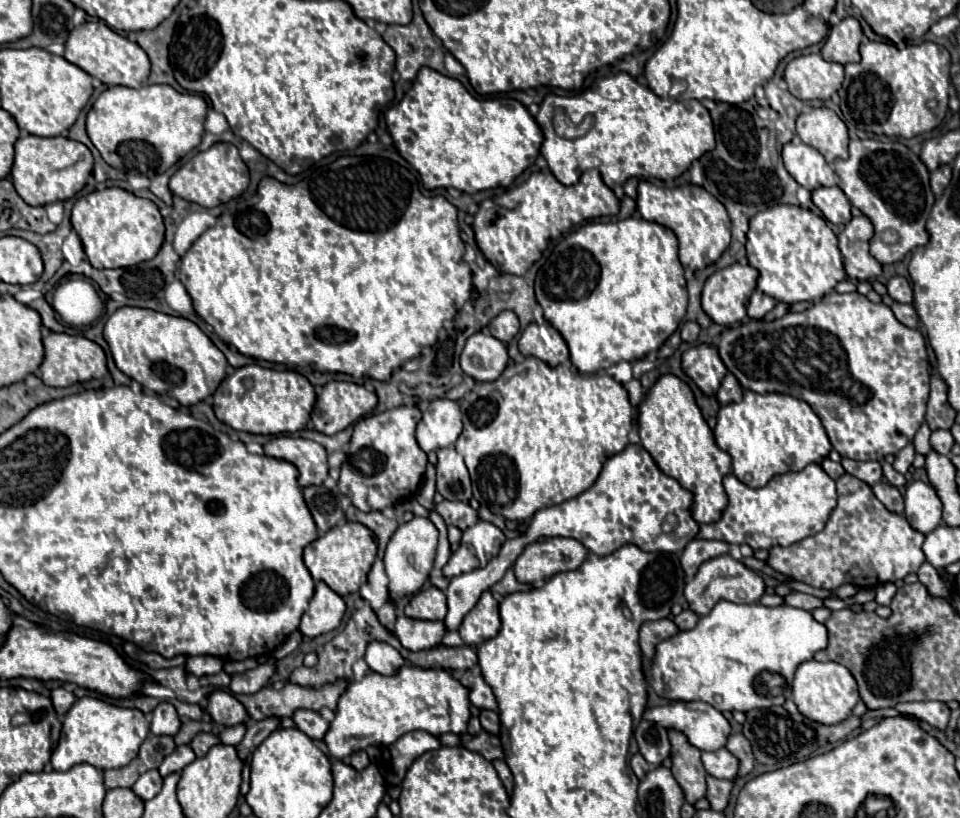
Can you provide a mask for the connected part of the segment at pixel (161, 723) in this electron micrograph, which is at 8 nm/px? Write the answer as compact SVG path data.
M161 702L151 712L151 732L153 734L175 736L179 732L179 728L181 728L181 720L177 716L177 710L169 702Z

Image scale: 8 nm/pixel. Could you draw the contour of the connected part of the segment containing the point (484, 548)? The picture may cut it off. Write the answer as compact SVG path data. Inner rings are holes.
M477 520L475 526L471 526L463 532L461 541L473 544L481 566L485 566L499 552L501 544L505 542L505 536L495 524L485 522L485 520Z

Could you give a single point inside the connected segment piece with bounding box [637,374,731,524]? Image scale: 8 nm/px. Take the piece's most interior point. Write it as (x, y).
(669, 422)

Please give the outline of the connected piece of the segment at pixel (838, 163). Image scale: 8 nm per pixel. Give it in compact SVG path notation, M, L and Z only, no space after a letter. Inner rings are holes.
M851 140L849 158L835 160L835 172L841 182L839 188L847 194L849 202L857 206L873 222L875 236L871 240L871 254L879 264L895 264L905 258L913 248L929 242L925 222L933 208L933 192L929 188L929 170L901 142L881 142L881 140ZM893 228L899 234L899 242L887 246L881 242L881 232Z

